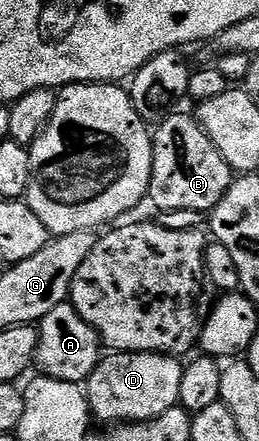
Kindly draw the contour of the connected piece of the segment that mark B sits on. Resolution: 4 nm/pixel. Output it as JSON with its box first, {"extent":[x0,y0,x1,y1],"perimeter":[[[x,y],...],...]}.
{"extent":[149,114,236,214],"perimeter":[[[171,114],[157,125],[153,133],[152,178],[150,179],[149,203],[158,207],[159,213],[172,211],[200,211],[209,214],[224,198],[230,184],[236,178],[233,168],[224,162],[220,150],[208,138],[201,124],[193,115]]]}

